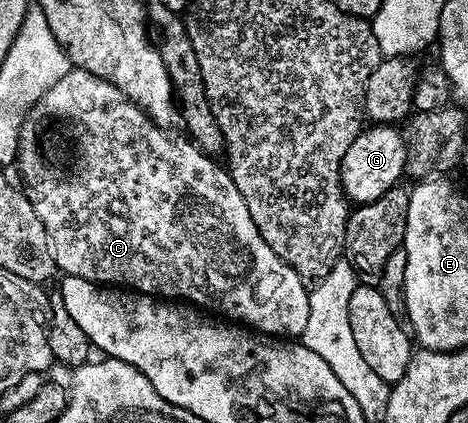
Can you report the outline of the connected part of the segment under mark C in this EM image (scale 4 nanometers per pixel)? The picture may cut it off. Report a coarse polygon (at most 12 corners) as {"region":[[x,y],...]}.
{"region":[[73,67],[16,169],[59,273],[275,338],[307,285],[229,171]]}

